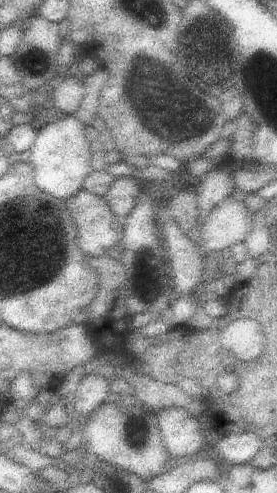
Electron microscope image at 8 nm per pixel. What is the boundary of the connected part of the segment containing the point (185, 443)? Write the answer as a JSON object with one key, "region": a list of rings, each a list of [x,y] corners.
{"region":[[[176,406],[162,408],[155,416],[162,442],[173,460],[201,454],[206,430],[201,420]]]}

